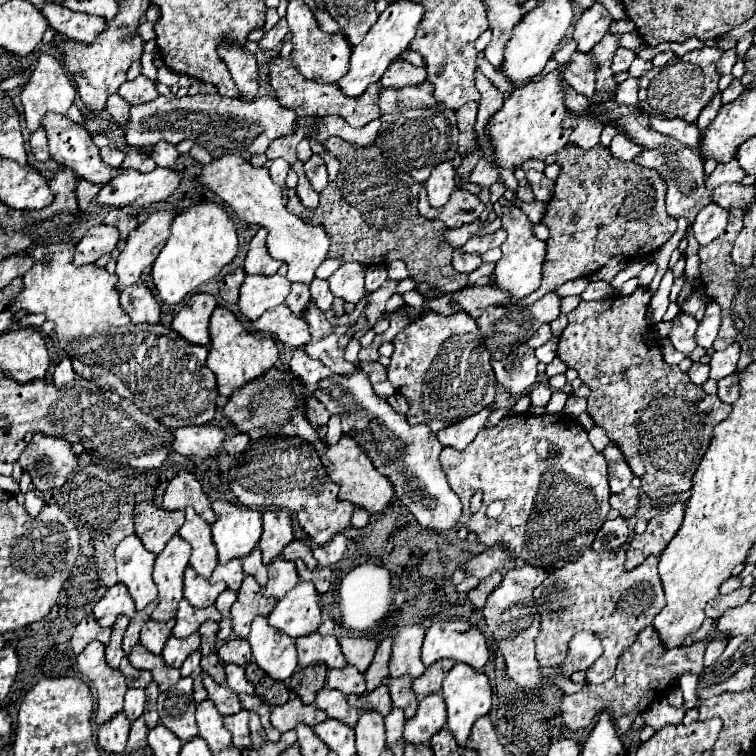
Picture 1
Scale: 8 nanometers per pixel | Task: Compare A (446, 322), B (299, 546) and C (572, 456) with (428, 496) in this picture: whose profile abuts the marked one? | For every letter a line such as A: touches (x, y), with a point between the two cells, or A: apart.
A: touches (419, 423)
B: apart
C: touches (450, 486)

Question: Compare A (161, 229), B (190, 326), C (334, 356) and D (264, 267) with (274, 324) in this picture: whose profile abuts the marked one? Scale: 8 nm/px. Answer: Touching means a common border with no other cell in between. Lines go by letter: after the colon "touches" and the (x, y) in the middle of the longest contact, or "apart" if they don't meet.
A: apart
B: apart
C: touches (308, 330)
D: apart

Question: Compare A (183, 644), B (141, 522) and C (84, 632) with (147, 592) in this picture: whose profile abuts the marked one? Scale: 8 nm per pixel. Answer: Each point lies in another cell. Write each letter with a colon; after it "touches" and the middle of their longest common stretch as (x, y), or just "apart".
A: apart
B: touches (144, 544)
C: apart

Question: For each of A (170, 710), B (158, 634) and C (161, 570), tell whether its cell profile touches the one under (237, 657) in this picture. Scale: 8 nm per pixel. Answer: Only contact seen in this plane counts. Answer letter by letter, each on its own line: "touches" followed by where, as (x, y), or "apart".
A: apart
B: apart
C: apart

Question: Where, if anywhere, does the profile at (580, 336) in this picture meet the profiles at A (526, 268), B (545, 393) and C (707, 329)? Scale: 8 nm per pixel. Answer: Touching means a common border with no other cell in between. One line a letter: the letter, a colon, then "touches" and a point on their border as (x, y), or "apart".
A: apart
B: apart
C: apart

